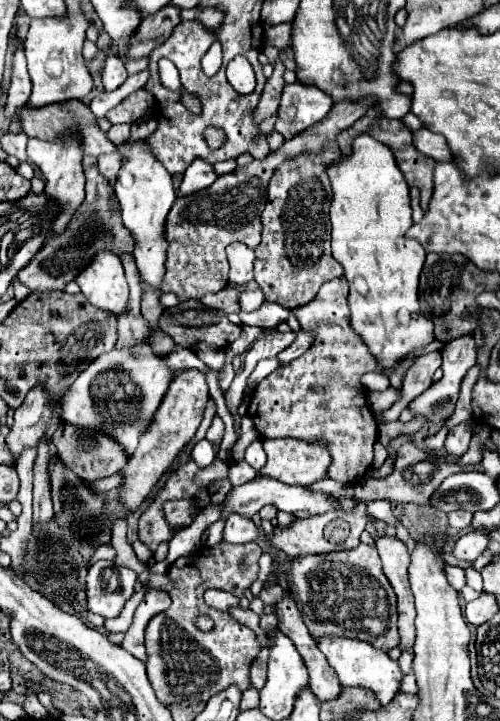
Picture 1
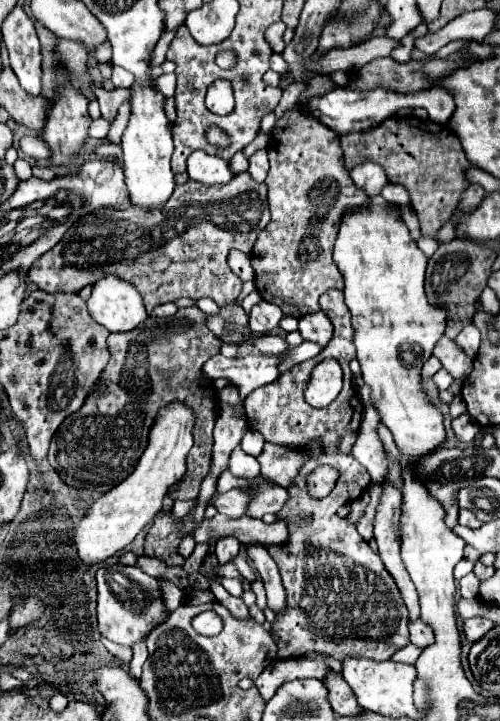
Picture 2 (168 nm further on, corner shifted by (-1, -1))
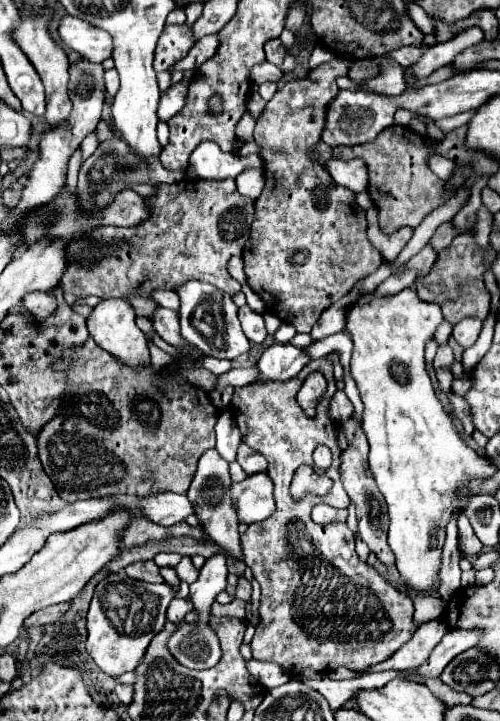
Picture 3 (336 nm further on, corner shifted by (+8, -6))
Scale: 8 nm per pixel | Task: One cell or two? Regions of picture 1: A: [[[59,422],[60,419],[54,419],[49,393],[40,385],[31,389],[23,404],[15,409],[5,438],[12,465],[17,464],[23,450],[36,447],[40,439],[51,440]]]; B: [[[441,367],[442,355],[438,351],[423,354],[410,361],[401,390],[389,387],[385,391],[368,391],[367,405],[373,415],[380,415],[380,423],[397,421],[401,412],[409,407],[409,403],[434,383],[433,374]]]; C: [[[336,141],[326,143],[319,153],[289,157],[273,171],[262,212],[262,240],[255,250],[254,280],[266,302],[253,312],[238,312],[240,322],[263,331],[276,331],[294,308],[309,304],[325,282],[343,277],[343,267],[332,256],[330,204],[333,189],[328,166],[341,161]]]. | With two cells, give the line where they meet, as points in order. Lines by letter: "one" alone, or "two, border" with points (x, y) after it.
A: one
B: two, border (401, 390), (401, 396), (381, 415)
C: two, border (266, 302), (275, 301), (291, 311)

